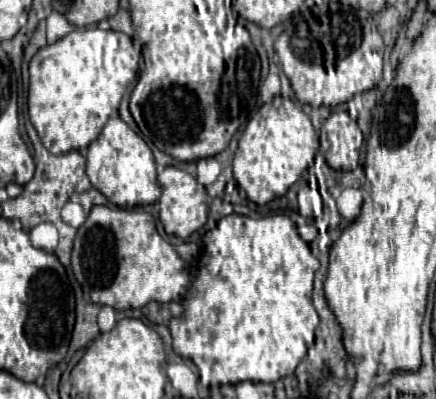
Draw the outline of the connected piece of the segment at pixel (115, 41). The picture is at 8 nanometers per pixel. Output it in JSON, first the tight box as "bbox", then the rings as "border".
{"bbox":[29,26,139,154],"border":[[[97,26],[75,28],[55,44],[41,48],[29,64],[29,118],[51,154],[67,154],[87,148],[103,130],[109,116],[119,108],[127,86],[137,78],[139,58],[135,58],[133,40],[123,32],[101,30]]]}

